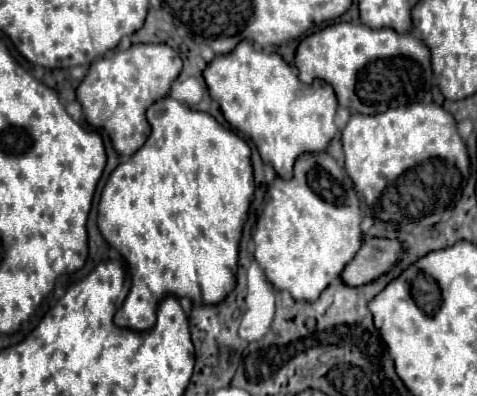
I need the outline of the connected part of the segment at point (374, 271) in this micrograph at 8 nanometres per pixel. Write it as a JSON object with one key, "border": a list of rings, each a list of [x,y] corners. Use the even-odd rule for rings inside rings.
{"border":[[[363,238],[357,256],[343,268],[341,280],[347,286],[363,286],[373,282],[377,276],[393,268],[397,254],[401,254],[399,240],[387,238]]]}

